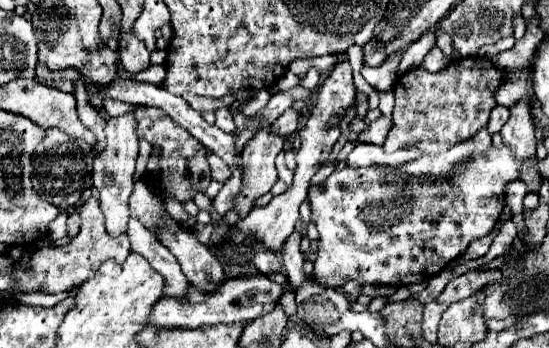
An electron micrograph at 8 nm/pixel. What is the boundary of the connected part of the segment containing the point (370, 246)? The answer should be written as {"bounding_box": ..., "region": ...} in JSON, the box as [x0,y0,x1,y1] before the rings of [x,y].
{"bounding_box":[308,147,518,289],"region":[[[492,147],[488,151],[488,157],[476,157],[472,163],[466,165],[464,171],[458,171],[452,179],[430,181],[430,179],[420,179],[420,177],[408,177],[408,179],[404,179],[404,183],[396,185],[396,181],[398,181],[396,173],[384,173],[380,167],[366,167],[366,169],[346,167],[342,171],[334,171],[326,181],[312,185],[310,193],[308,193],[308,203],[310,203],[310,209],[312,209],[312,223],[316,225],[316,229],[320,233],[318,259],[314,261],[314,271],[312,271],[310,277],[314,281],[318,281],[322,287],[332,287],[332,289],[342,287],[346,281],[358,281],[360,285],[372,283],[372,285],[396,285],[396,287],[402,287],[402,285],[412,285],[412,283],[436,277],[440,273],[440,265],[441,268],[446,267],[451,261],[460,257],[466,251],[466,247],[468,247],[472,239],[484,237],[494,229],[496,221],[499,221],[502,209],[504,209],[504,187],[506,187],[506,183],[514,181],[516,177],[518,177],[516,159],[512,159],[508,147],[500,147],[500,149]]]}

